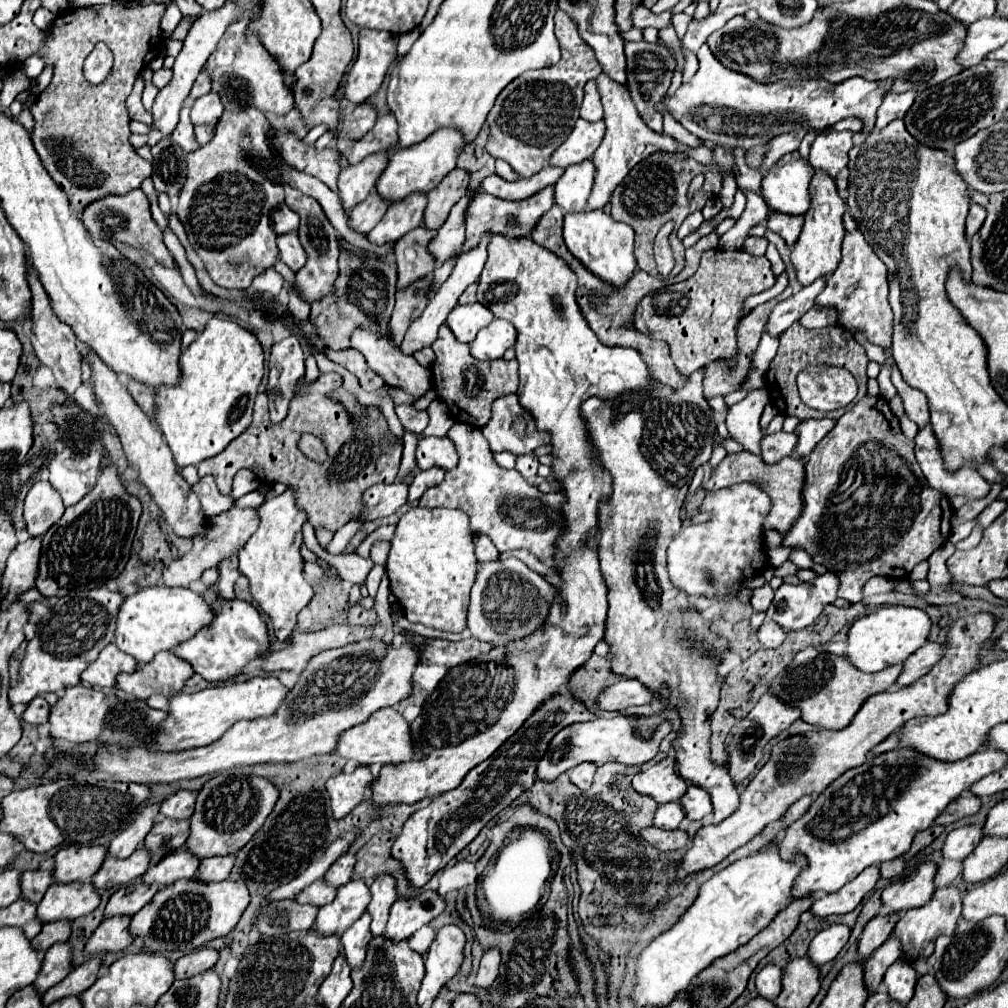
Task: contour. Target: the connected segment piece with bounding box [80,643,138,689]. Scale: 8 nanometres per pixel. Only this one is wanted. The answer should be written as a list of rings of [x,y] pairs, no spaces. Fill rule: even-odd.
[[[110,643],[100,651],[98,659],[80,675],[80,679],[84,683],[90,683],[92,687],[112,689],[116,687],[116,677],[120,673],[134,673],[134,669],[138,669],[138,661]]]

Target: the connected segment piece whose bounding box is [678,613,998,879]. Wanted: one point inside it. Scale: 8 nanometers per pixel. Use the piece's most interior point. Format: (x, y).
(799, 765)

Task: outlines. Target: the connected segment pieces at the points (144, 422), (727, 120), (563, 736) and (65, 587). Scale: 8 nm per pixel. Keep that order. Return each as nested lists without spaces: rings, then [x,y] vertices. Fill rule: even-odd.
[[[88,349],[82,355],[82,363],[88,369],[90,383],[94,387],[94,395],[98,397],[98,401],[106,409],[108,421],[116,427],[116,431],[120,435],[120,441],[122,441],[124,453],[128,457],[128,463],[134,465],[136,471],[138,471],[138,477],[136,477],[138,483],[142,483],[150,491],[152,499],[162,509],[162,513],[164,513],[166,521],[172,525],[174,533],[178,533],[180,537],[194,537],[194,535],[202,533],[202,529],[206,525],[206,515],[200,509],[198,497],[194,497],[190,485],[178,473],[178,469],[174,465],[174,459],[172,459],[172,453],[170,453],[170,447],[166,445],[162,433],[152,427],[152,423],[142,413],[138,403],[130,397],[130,393],[126,391],[122,381],[116,377],[116,373],[96,353],[92,353]]]
[[[704,43],[698,49],[698,61],[700,69],[696,75],[684,83],[672,97],[664,99],[658,109],[662,111],[664,107],[670,109],[670,113],[696,137],[712,141],[716,145],[724,147],[742,147],[742,149],[752,149],[754,145],[764,145],[776,135],[798,131],[798,129],[808,129],[808,131],[820,131],[824,127],[832,127],[834,123],[850,117],[858,117],[863,123],[862,135],[867,137],[874,129],[878,105],[882,99],[890,93],[890,81],[866,81],[866,79],[846,79],[844,83],[822,83],[822,79],[804,79],[804,81],[794,81],[794,79],[782,79],[776,83],[760,83],[754,81],[752,77],[746,77],[744,73],[734,73],[726,69],[712,53],[710,47]]]
[[[616,715],[612,719],[592,719],[592,721],[586,721],[586,723],[574,723],[570,727],[564,727],[550,741],[546,755],[538,763],[538,771],[536,771],[538,777],[544,779],[544,781],[552,781],[560,773],[580,765],[582,761],[594,761],[596,765],[604,765],[604,763],[610,763],[610,761],[628,763],[628,765],[642,765],[642,763],[650,761],[658,753],[660,741],[672,731],[672,723],[668,719],[664,719],[652,729],[650,737],[640,737],[640,721],[642,719],[648,719],[648,717]]]
[[[108,465],[96,487],[76,505],[66,507],[60,521],[42,535],[42,555],[36,587],[42,595],[64,597],[72,591],[88,591],[106,585],[118,577],[130,557],[136,525],[142,515],[138,497],[126,491],[124,479],[116,465]]]

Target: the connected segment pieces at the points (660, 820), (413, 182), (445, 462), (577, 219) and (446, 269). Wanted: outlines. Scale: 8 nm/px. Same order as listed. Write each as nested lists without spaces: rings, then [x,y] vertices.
[[[666,803],[660,805],[654,817],[654,825],[660,829],[678,829],[680,821],[686,817],[686,813],[682,813],[682,805],[680,803]]]
[[[438,129],[438,133],[426,137],[422,145],[414,145],[414,149],[398,149],[390,157],[390,163],[382,173],[382,177],[378,179],[376,189],[382,197],[390,201],[400,201],[414,191],[428,193],[442,181],[442,177],[446,177],[446,173],[450,173],[456,167],[460,151],[462,151],[462,133],[458,133],[458,129]]]
[[[420,437],[416,461],[418,469],[430,469],[436,465],[448,471],[458,465],[458,453],[454,453],[454,443],[448,437]]]
[[[602,209],[598,211],[582,211],[582,213],[566,213],[564,215],[564,241],[566,247],[598,277],[620,287],[636,269],[636,259],[632,255],[634,247],[634,231],[630,225],[622,221],[614,221]]]
[[[450,259],[450,261],[446,261],[442,267],[436,267],[436,269],[434,269],[434,275],[432,275],[432,293],[448,279],[448,275],[450,275],[454,263],[456,263],[456,261]]]

